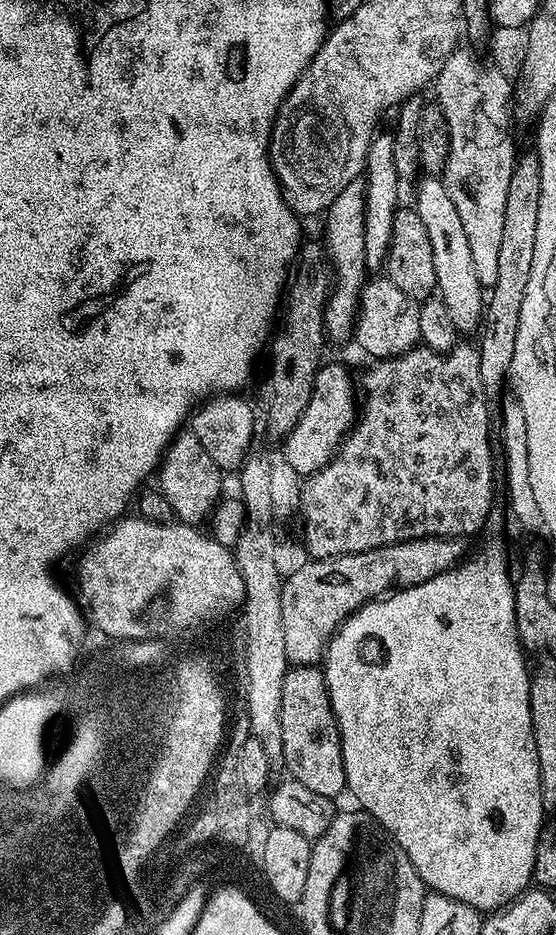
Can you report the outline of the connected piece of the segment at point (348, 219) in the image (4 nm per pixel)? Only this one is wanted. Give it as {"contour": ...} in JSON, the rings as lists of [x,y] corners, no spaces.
{"contour":[[[363,179],[350,182],[342,193],[334,198],[334,202],[328,207],[328,211],[324,214],[326,224],[324,226],[324,237],[322,242],[326,249],[326,258],[329,265],[333,269],[333,285],[332,293],[328,298],[327,308],[324,311],[324,331],[325,335],[332,341],[348,339],[355,331],[356,314],[359,308],[360,292],[364,288],[368,280],[368,271],[365,264],[364,252],[364,214],[365,214],[365,181]]]}

